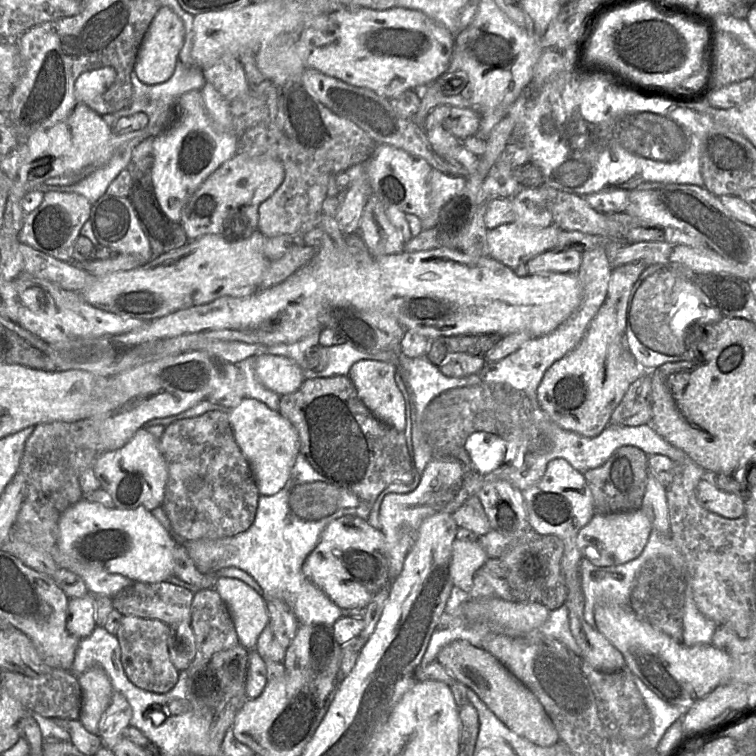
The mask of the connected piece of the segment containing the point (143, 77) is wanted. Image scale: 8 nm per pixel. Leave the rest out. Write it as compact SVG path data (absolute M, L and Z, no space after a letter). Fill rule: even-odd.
M161 6L138 50L133 68L137 78L147 85L166 82L175 71L178 55L184 43L184 36L184 26L179 17L170 8Z

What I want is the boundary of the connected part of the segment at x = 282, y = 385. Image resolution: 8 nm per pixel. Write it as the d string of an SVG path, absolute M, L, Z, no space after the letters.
M259 354L255 370L260 382L279 396L295 392L305 380L300 366L283 356Z

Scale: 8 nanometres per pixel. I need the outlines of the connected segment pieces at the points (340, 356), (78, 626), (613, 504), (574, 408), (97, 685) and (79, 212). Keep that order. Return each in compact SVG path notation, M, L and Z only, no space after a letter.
M349 343L325 347L328 354L328 364L322 371L322 378L331 376L348 376L350 368L358 361L380 360L380 352L363 352Z
M87 594L81 598L68 601L66 628L73 636L84 639L97 627L94 617L94 595Z
M633 446L617 449L601 466L584 474L591 490L595 515L610 515L639 510L643 503L647 479L647 455Z
M604 302L578 346L545 372L536 396L542 410L560 428L595 437L610 424L610 417L630 384L643 373L618 332L615 308Z
M93 666L78 677L82 692L81 710L78 720L93 734L98 734L98 724L108 707L114 688L100 666Z
M47 191L41 204L32 212L25 214L22 227L18 233L20 243L44 252L59 261L72 262L73 248L80 236L84 223L91 212L91 203L75 193Z

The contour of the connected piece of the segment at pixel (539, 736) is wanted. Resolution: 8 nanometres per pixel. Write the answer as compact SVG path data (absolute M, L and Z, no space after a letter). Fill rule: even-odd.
M457 640L440 650L437 661L455 680L473 690L496 717L517 735L542 747L559 741L557 730L536 696L492 654L468 641Z

